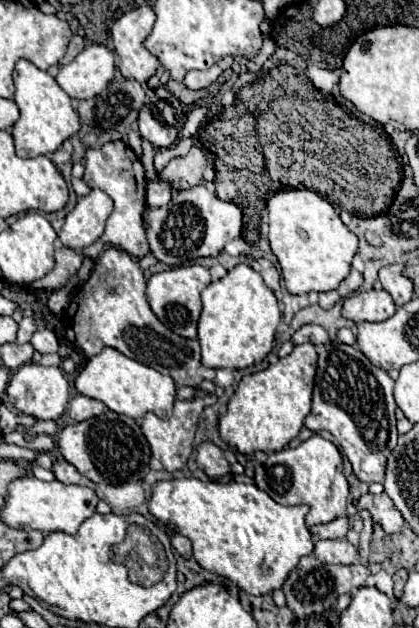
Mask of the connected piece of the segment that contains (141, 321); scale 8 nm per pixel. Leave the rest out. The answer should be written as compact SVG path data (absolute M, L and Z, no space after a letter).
M109 246L101 258L95 260L91 276L73 296L67 308L65 336L75 344L85 358L101 352L101 346L111 346L141 364L155 368L175 380L177 386L197 388L201 380L213 380L215 370L201 364L199 340L187 340L165 328L151 312L145 296L145 276L139 268L139 260L125 250Z

